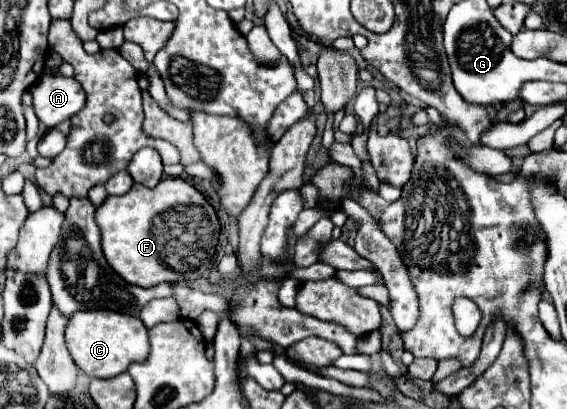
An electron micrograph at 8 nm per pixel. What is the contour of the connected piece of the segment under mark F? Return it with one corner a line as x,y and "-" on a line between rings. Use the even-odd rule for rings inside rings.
163,178
155,188
135,184
123,196
107,196
95,212
97,226
101,228
101,248
109,266
127,282
141,288
151,288
161,282
193,282
211,264
219,240
219,220
211,204
193,184
181,178

